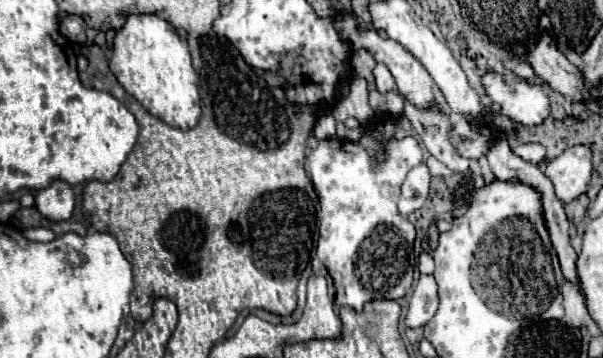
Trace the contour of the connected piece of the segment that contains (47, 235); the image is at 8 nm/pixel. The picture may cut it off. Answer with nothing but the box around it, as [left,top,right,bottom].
[23,226,55,242]

